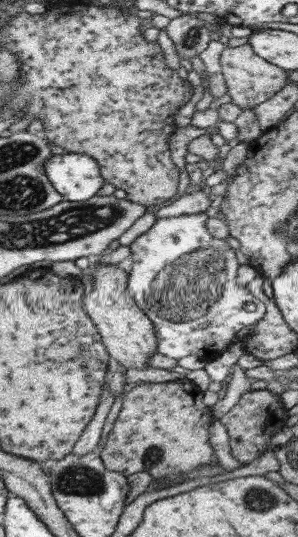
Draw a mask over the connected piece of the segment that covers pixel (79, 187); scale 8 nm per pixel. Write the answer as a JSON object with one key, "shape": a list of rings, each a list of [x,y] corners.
{"shape":[[[81,153],[51,155],[43,168],[62,201],[89,200],[104,183],[97,162]]]}

